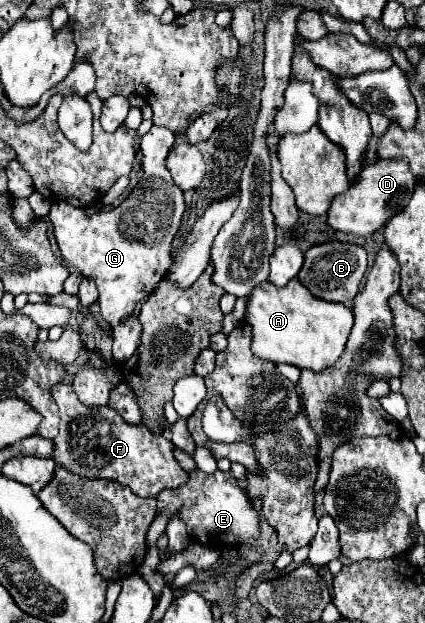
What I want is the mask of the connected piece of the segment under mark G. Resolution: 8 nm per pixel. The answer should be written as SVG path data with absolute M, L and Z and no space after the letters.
M154 125L142 137L140 165L144 177L120 207L86 217L82 209L58 201L48 215L64 261L76 267L84 277L96 279L102 317L112 327L132 315L138 301L154 291L172 263L170 245L186 207L180 187L172 181L170 171L166 169L166 155L172 145L174 133L164 127Z

